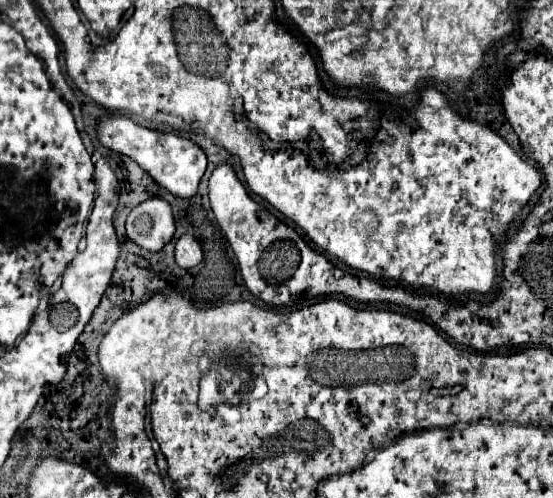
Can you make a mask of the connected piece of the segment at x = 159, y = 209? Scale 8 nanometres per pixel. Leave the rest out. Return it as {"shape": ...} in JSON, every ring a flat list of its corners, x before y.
{"shape":[[149,198,137,204,127,216,127,238,149,252,159,252,175,232,173,210,161,198]]}

